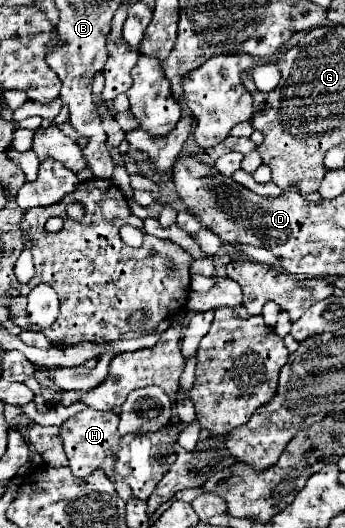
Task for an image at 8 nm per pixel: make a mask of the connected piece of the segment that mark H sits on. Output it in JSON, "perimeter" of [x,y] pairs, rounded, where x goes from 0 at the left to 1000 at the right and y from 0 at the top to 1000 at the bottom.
{"perimeter":[[[249,775],[220,782],[180,801],[180,839],[203,888],[214,900],[261,900],[261,892],[296,888],[325,915],[365,915],[383,922],[388,941],[429,945],[446,922],[464,915],[470,900],[493,888],[493,877],[510,869],[504,839],[510,824],[487,813],[435,820],[435,824],[342,824],[336,782],[330,778],[272,778]]]}

